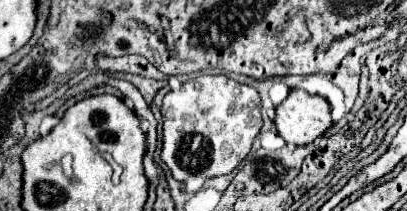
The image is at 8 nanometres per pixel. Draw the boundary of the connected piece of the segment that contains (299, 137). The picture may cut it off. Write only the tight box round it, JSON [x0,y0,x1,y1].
[274,90,334,146]

